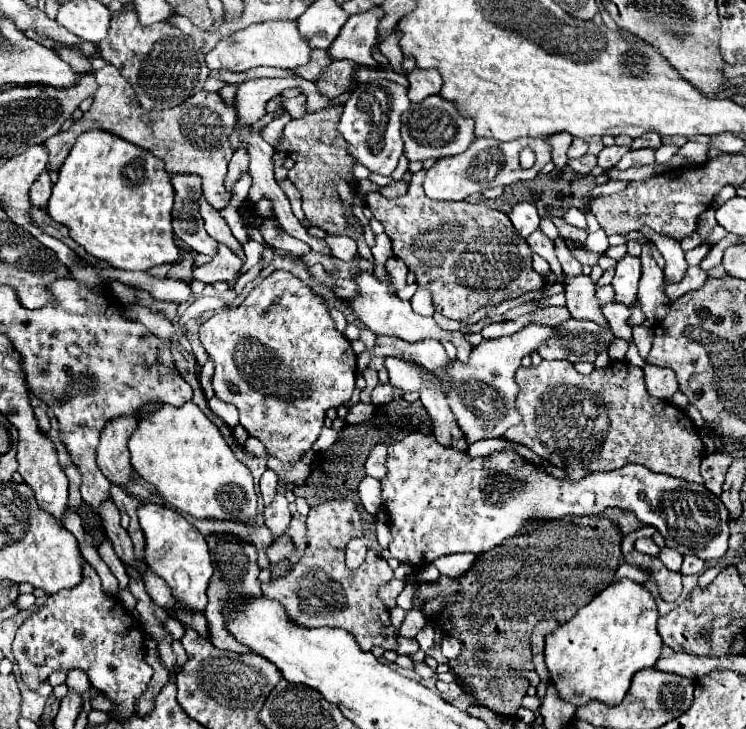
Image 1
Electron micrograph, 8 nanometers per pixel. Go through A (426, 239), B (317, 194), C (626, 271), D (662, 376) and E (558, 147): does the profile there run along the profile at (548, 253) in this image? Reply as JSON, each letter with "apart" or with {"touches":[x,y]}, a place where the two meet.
{"A":{"touches":[529,245]},"B":"apart","C":"apart","D":"apart","E":"apart"}

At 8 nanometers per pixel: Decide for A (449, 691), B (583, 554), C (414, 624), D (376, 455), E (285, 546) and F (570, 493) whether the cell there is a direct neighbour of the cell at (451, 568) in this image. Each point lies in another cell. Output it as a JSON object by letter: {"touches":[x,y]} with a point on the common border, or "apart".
{"A":"apart","B":{"touches":[460,574]},"C":"apart","D":"apart","E":"apart","F":{"touches":[453,553]}}

